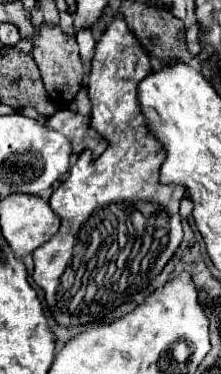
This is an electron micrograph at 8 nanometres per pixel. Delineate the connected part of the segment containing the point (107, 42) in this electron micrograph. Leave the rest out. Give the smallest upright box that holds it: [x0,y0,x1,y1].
[33,16,185,328]

